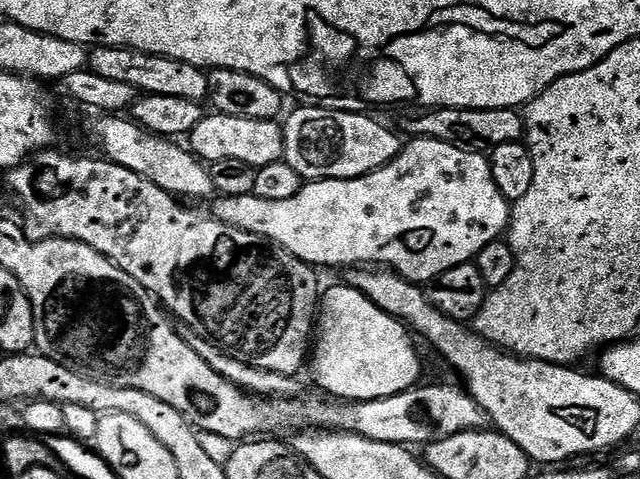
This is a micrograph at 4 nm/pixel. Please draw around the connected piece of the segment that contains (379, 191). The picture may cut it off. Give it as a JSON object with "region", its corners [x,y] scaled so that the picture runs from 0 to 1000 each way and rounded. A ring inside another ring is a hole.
{"region":[[[645,288],[641,294],[603,351],[570,367],[553,376],[492,376],[472,388],[461,413],[444,422],[417,422],[417,413],[398,407],[345,409],[331,420],[331,449],[373,480],[405,489],[442,514],[461,539],[497,562],[606,555],[631,585],[669,595],[686,572],[744,545],[755,514],[784,499],[795,474],[798,426],[780,405],[780,388],[773,388],[759,319],[736,317],[684,292]]]}

